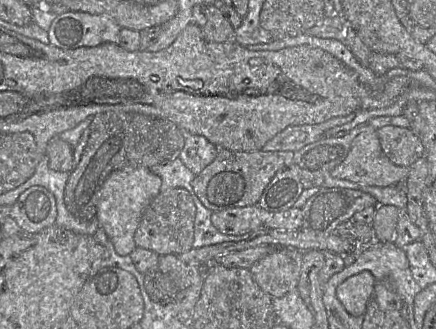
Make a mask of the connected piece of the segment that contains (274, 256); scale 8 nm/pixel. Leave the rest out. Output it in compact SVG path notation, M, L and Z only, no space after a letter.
M276 247L250 267L258 286L272 298L279 298L297 287L303 252Z

